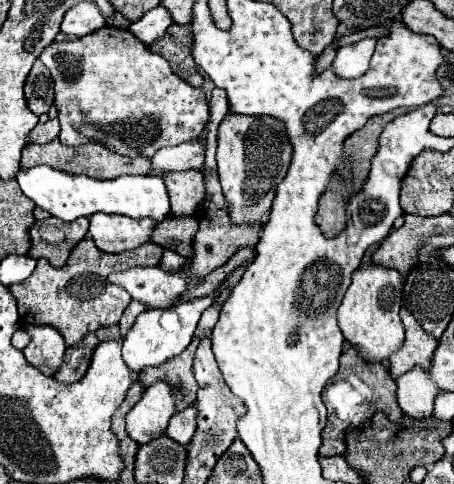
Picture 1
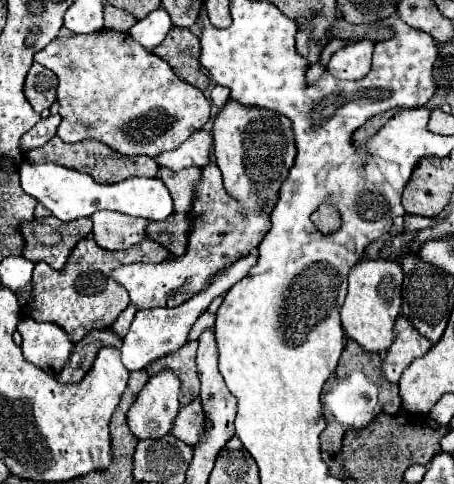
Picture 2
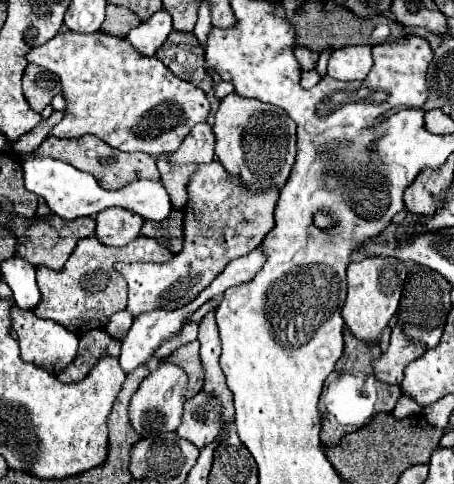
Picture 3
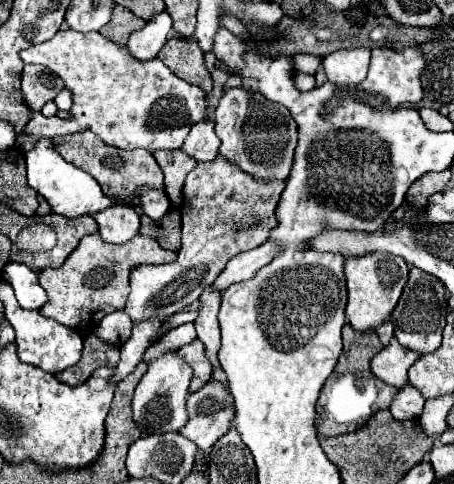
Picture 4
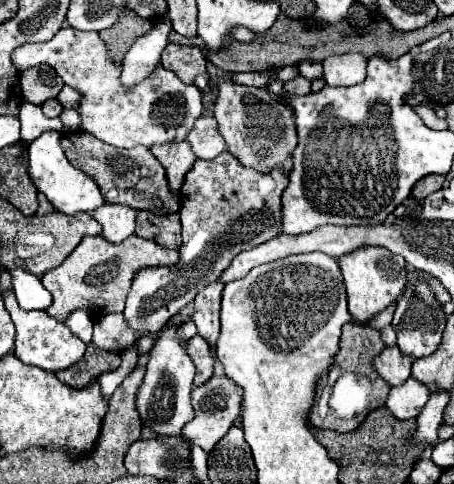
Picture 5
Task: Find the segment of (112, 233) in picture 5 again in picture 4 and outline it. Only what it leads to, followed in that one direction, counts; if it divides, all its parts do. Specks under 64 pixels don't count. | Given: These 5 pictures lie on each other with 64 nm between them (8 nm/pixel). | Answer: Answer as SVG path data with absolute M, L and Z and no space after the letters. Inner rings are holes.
M116 204L94 216L98 222L100 238L108 244L124 244L140 230L140 216L128 204Z

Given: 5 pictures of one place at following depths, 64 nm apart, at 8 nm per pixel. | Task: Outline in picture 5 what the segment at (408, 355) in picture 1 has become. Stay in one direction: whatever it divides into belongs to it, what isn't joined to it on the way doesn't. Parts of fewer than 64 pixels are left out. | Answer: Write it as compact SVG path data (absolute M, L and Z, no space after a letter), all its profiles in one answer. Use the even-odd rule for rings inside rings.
M394 344L394 346L386 346L378 354L378 358L374 360L374 370L390 386L399 386L410 377L413 362L412 357L404 356L400 348Z

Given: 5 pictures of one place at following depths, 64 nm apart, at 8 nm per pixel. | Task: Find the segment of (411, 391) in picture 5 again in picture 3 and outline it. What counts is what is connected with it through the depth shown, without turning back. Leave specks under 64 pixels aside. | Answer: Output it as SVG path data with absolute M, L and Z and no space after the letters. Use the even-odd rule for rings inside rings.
M402 396L392 412L392 416L396 418L404 418L404 416L412 416L412 414L420 414L422 408L414 402L414 400L408 400L408 396Z

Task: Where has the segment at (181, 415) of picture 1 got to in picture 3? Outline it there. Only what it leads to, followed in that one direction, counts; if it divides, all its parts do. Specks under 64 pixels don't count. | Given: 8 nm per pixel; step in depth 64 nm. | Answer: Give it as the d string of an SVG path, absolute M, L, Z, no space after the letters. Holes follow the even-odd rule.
M198 392L194 398L186 400L182 424L176 430L176 434L198 448L204 448L204 444L210 444L216 438L216 432L220 432L220 420L216 420L216 400L212 396L204 396L204 392Z

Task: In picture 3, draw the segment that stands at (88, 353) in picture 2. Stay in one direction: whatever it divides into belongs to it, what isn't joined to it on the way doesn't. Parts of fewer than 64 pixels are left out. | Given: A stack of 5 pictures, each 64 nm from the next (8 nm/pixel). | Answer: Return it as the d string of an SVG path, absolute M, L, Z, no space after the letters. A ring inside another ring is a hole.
M90 330L80 338L78 356L68 364L60 374L60 382L80 382L86 378L86 374L94 368L94 364L104 356L118 356L120 354L120 340L114 340L108 336L106 330Z

